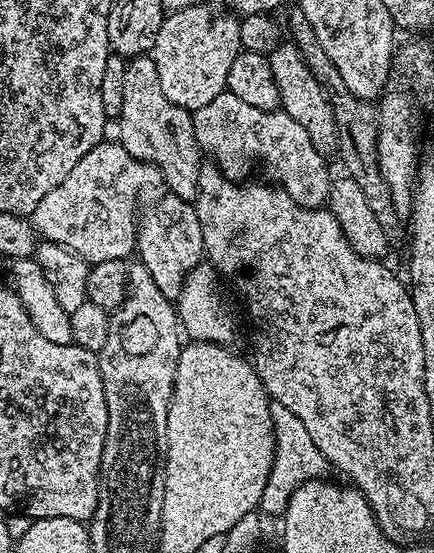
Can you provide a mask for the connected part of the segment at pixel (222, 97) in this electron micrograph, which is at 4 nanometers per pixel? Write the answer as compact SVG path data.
M226 91L215 95L215 99L211 99L211 103L205 104L204 107L192 110L192 115L197 145L202 154L222 173L237 175L233 173L243 172L252 161L262 161L269 168L270 175L274 177L270 178L280 188L285 189L287 195L291 195L291 199L295 199L297 205L305 209L320 209L328 202L331 172L329 173L328 167L325 166L326 154L315 151L311 138L307 136L307 131L303 131L300 123L295 123L295 119L291 119L291 115L286 113L284 108L250 107L247 103L243 103L243 99Z

